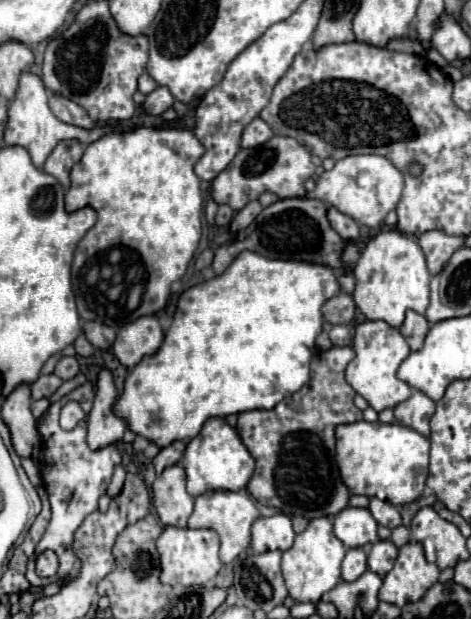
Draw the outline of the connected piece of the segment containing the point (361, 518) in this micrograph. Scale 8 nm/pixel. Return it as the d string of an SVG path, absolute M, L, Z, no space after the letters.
M346 507L338 517L334 517L334 535L348 549L364 547L366 543L376 543L376 521L368 509Z

